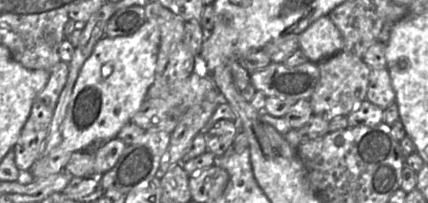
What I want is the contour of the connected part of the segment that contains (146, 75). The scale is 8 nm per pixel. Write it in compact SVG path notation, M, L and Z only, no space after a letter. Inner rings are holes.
M147 20L145 24L135 33L128 35L128 36L118 36L118 37L103 37L101 40L99 40L96 45L94 46L94 49L91 53L91 55L88 57L88 59L84 62L79 75L77 77L77 80L75 82L75 85L73 87L72 95L68 104L66 117L64 120L64 128L63 128L63 138L60 143L60 145L55 148L48 156L45 158L39 158L33 166L29 169L27 172L23 172L21 177L21 184L28 184L34 180L43 179L51 174L59 173L65 170L65 167L67 163L69 162L71 156L73 153L78 151L86 150L90 147L100 145L106 141L109 141L111 139L114 139L117 137L119 131L128 123L131 122L132 116L137 113L143 104L143 102L147 99L147 92L149 88L153 85L153 83L156 80L157 77L157 59L158 59L158 53L159 53L159 47L161 42L161 33L160 28L155 20Z

